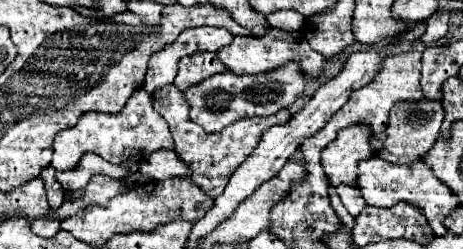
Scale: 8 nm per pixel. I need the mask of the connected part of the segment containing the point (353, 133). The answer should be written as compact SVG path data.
M348 126L338 132L336 140L322 150L322 166L328 180L338 184L356 184L358 162L364 158L372 158L370 154L370 126Z

